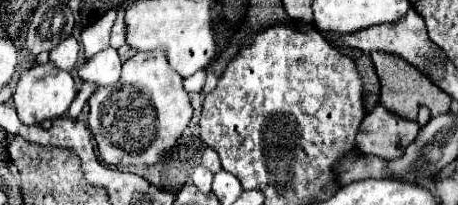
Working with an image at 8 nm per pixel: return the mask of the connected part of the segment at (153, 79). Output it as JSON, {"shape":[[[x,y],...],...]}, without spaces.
{"shape":[[[163,49],[137,53],[123,63],[121,79],[115,85],[99,87],[89,97],[87,125],[97,141],[103,163],[115,167],[153,165],[181,137],[193,115],[183,77],[169,67]]]}

